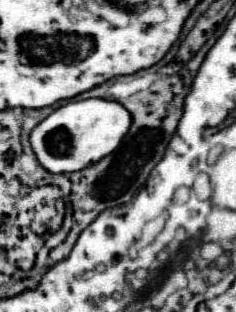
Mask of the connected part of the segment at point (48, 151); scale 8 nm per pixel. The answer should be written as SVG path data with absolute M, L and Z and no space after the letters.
M81 99L55 109L31 131L31 147L39 163L51 173L81 171L113 153L131 127L131 113L117 101Z

